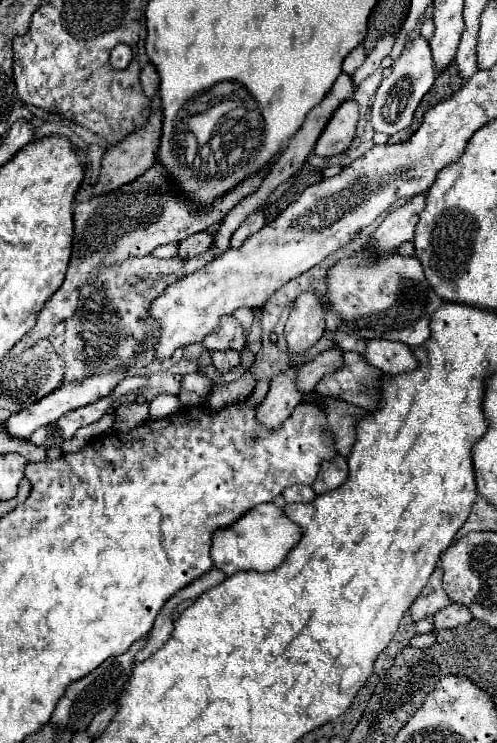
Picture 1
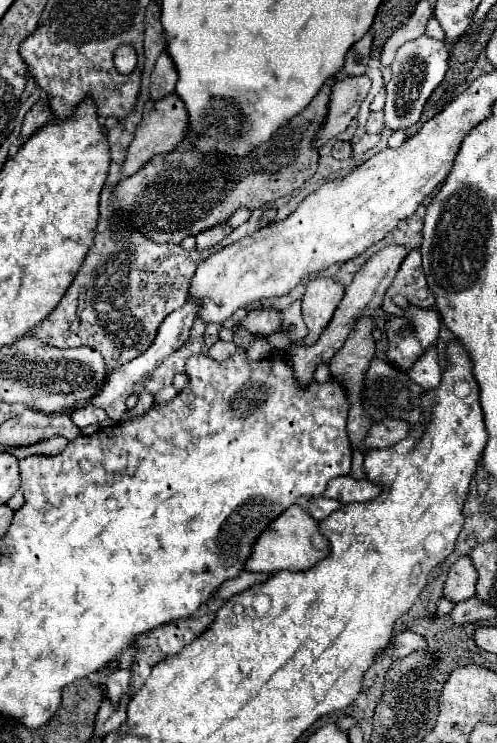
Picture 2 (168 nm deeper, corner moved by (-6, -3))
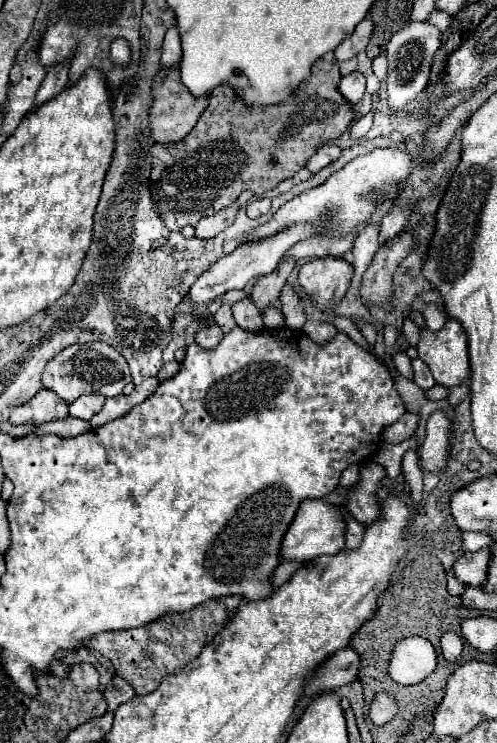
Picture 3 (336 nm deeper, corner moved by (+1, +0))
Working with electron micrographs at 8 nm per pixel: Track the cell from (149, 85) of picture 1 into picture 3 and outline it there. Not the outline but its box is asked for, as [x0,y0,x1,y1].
[160,27,182,71]

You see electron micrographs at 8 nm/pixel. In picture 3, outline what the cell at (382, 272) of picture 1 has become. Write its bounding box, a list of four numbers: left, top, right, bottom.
[392,351,412,377]

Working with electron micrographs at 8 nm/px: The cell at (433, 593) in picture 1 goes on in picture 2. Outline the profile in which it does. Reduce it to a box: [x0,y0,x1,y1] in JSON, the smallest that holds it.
[443,556,477,602]

